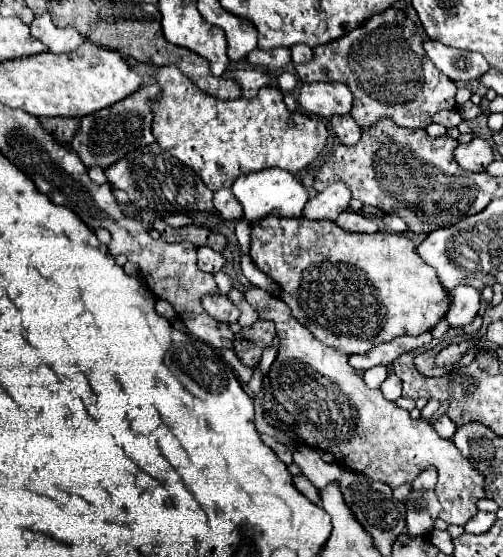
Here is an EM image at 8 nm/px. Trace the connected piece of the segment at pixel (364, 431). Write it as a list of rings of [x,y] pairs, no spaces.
[[[250,288],[246,290],[246,300],[256,308],[260,318],[276,322],[276,332],[280,340],[280,350],[278,358],[274,360],[270,368],[270,382],[272,382],[272,394],[274,398],[296,418],[296,428],[300,438],[316,450],[324,450],[336,456],[336,462],[340,466],[346,466],[354,472],[362,472],[372,480],[380,480],[392,488],[412,482],[426,466],[436,466],[438,468],[438,498],[442,504],[440,518],[446,520],[448,524],[458,524],[464,526],[466,520],[470,520],[478,508],[478,500],[486,498],[484,492],[484,476],[460,454],[460,450],[454,446],[452,440],[440,438],[436,430],[430,426],[426,420],[412,420],[410,414],[402,408],[398,408],[394,402],[386,400],[380,390],[372,390],[364,384],[362,376],[348,364],[348,356],[344,352],[338,352],[310,334],[292,314],[290,308],[276,296],[270,296],[270,292],[264,292],[260,288]]]

